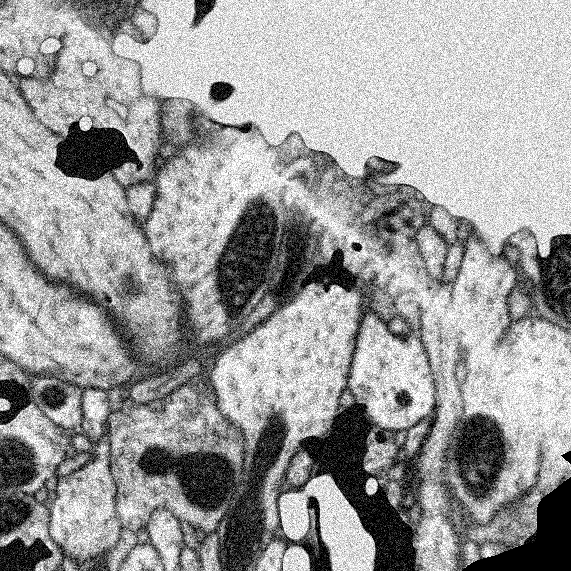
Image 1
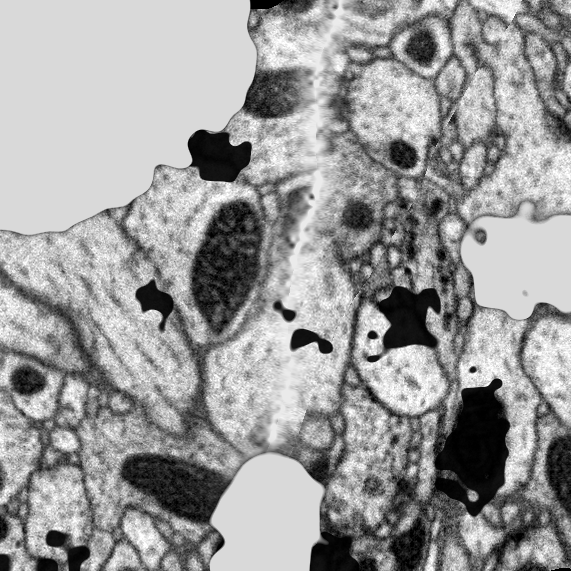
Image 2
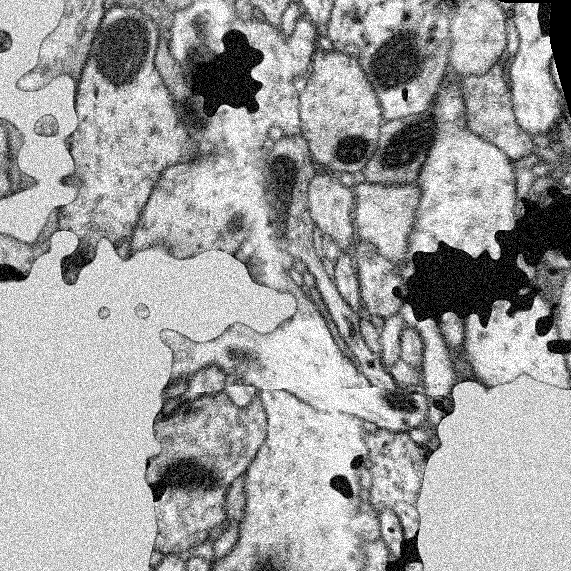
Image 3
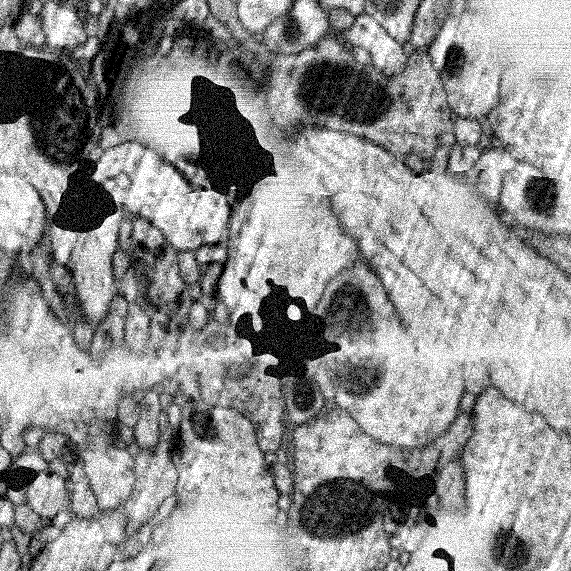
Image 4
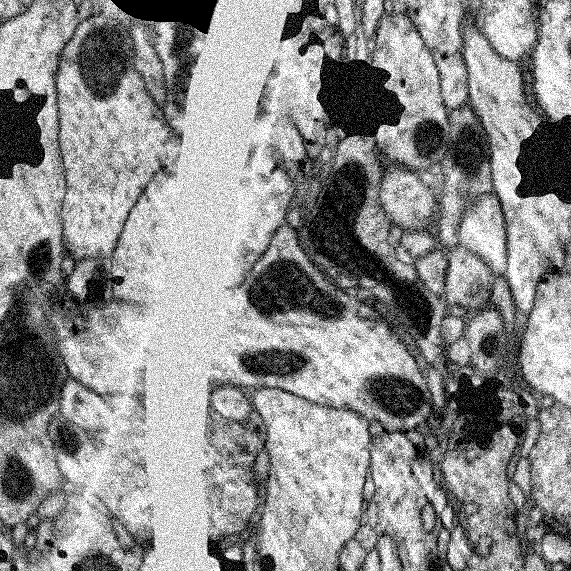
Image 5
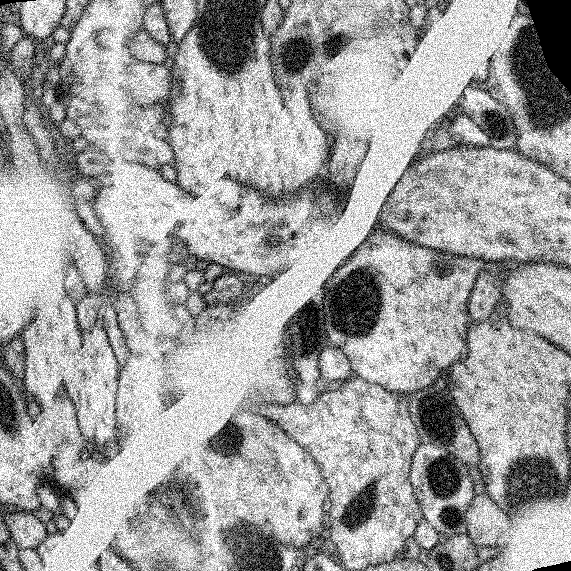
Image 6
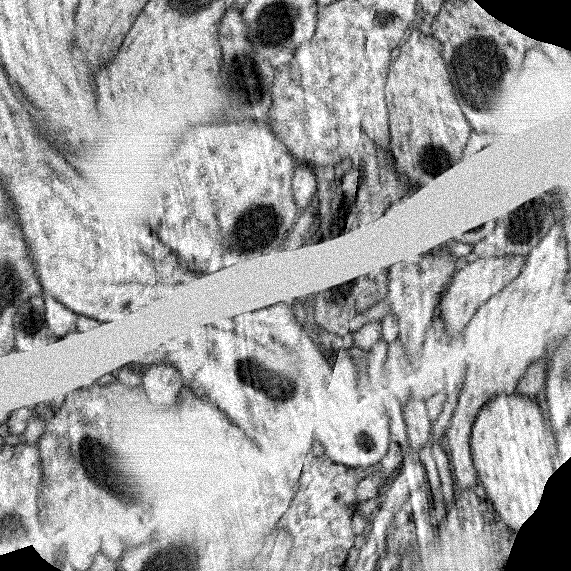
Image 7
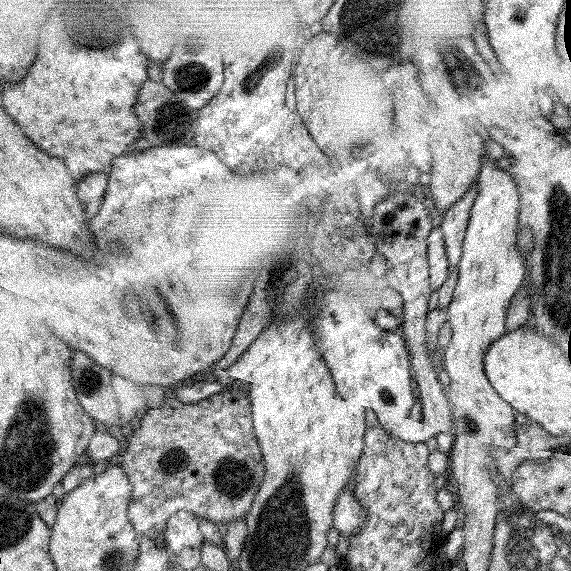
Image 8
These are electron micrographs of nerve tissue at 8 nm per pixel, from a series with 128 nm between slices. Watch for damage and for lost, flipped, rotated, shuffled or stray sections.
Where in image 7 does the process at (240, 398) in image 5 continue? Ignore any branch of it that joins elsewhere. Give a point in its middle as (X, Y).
(162, 385)

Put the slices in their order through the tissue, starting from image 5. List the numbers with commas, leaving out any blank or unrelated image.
5, 3, 7, 6, 8, 1, 2, 4

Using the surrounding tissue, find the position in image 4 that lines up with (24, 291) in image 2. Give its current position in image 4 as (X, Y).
(540, 272)

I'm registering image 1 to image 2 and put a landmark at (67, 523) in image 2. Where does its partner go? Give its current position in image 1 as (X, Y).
(89, 508)

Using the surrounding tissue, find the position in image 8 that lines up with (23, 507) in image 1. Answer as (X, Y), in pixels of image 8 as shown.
(22, 517)

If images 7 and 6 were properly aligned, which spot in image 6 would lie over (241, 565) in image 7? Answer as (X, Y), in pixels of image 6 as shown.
(169, 59)

